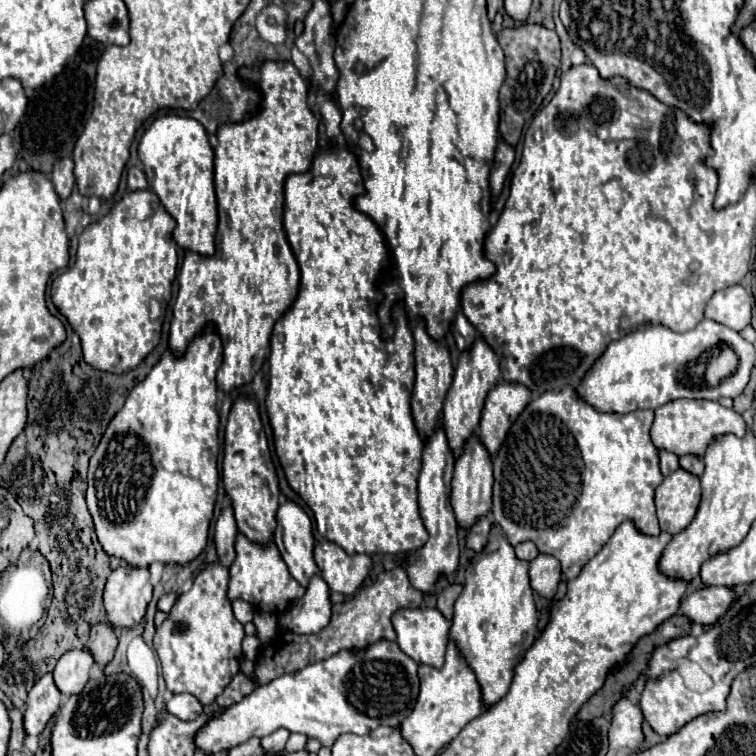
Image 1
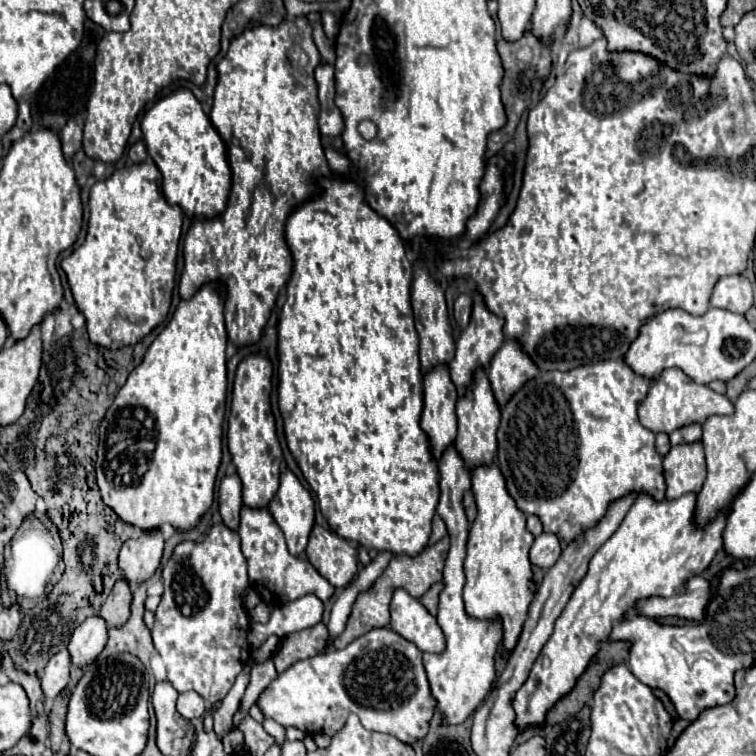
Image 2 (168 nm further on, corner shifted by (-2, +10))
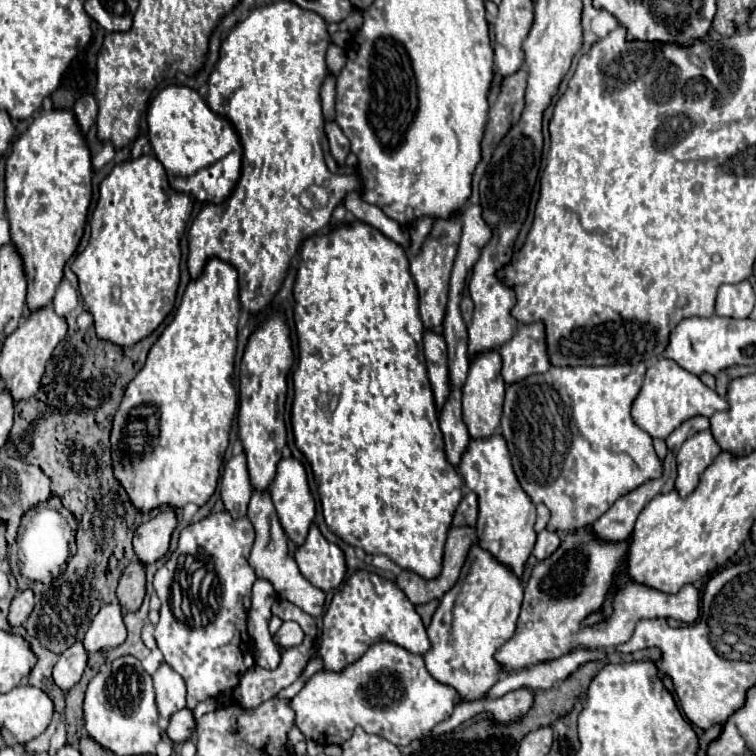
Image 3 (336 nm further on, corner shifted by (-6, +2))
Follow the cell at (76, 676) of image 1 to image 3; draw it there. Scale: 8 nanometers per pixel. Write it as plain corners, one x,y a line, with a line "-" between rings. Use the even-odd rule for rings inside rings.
111,602
99,610
99,614
93,618
91,628
87,630
83,638
83,646
89,654
97,650
113,650
121,646
127,638
127,628
123,624
123,612
117,602

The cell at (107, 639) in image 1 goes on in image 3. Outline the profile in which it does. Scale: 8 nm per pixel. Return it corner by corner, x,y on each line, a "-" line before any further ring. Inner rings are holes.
133,560
117,586
117,600
123,608
123,612
137,612
141,608
143,596
145,596
145,568
139,560

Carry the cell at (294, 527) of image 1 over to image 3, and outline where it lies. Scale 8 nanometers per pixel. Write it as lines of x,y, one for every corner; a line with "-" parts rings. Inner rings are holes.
295,458
281,460
277,466
277,476
275,476
273,484
269,486
269,494
271,494
271,500
275,504
275,510
277,510
277,516
281,520
285,534
293,540
295,546
301,546
301,542
305,542
305,534
309,532
309,526
315,518
315,502
313,502
313,496
309,492
307,474
305,474
303,464
297,462

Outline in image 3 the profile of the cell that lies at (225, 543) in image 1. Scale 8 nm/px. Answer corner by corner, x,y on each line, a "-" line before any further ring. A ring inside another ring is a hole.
245,454
233,456
225,464
225,472
221,478
221,500
225,510
233,514
233,518
247,516
247,504
253,494
253,486
249,482

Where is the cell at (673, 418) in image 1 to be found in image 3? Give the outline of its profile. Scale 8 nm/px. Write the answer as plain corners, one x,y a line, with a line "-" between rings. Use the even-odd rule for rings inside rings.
661,358
655,366
651,366
645,374
643,388
633,402
631,416
639,428
643,428
651,438
667,438
677,426
693,416
711,416
717,410
729,410
725,398
721,398
715,390
707,388
695,374
683,370
673,360

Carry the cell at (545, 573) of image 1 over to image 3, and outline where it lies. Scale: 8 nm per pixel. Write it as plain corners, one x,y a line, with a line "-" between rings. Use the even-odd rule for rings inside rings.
543,530
537,534
537,544
533,548
533,556
537,560
545,560
549,558
549,554
553,554
557,550
557,546
561,544
559,536
555,532
549,532
549,530

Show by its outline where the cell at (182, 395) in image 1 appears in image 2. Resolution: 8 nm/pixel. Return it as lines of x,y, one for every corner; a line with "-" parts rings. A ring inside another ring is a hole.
223,282
203,284
193,298
181,300
173,318
151,342
143,362
129,374
101,422
95,466
101,498
121,520
141,530
153,530
165,522
177,530
189,530
213,504
227,404
225,300
227,288

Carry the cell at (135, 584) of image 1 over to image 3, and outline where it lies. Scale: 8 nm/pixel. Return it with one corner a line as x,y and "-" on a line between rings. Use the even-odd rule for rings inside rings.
165,510
137,528
133,538
133,550
135,550
135,556
141,558
143,566
153,564
167,554
169,540
175,526
177,526
175,512

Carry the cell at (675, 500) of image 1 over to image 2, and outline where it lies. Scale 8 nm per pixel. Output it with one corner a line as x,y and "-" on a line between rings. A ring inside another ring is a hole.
691,442
671,446
663,456
663,470
669,500
681,498
687,492
699,492
707,476
703,444

